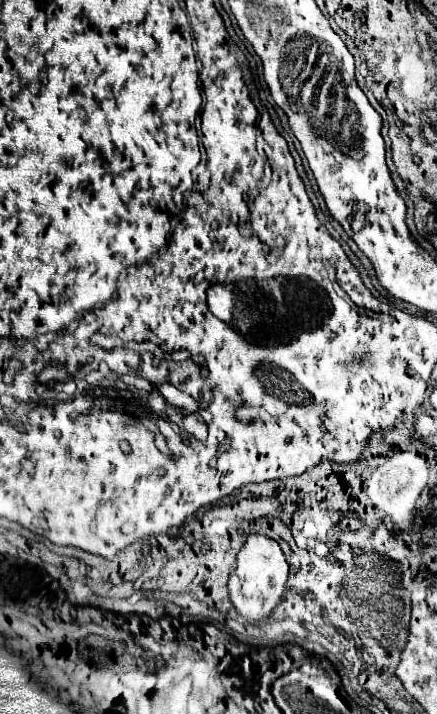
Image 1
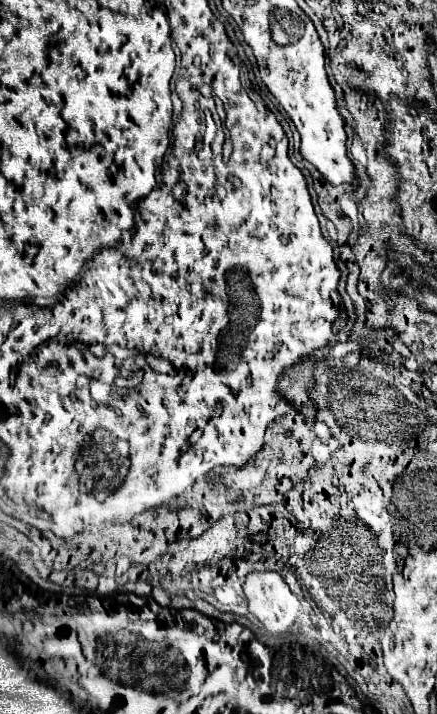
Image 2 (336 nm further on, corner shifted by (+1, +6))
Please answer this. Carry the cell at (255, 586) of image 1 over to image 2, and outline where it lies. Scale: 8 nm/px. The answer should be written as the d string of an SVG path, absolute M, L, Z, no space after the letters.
M253 571L243 583L249 611L271 635L289 633L299 613L299 599L275 571Z

